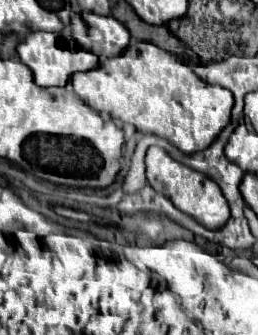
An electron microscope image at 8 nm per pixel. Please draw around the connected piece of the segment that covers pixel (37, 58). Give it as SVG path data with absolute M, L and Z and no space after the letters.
M35 31L23 39L23 43L17 47L17 53L21 61L33 71L33 79L39 87L53 87L53 85L65 85L75 71L89 71L97 65L97 55L79 49L69 35L63 33L43 33Z

